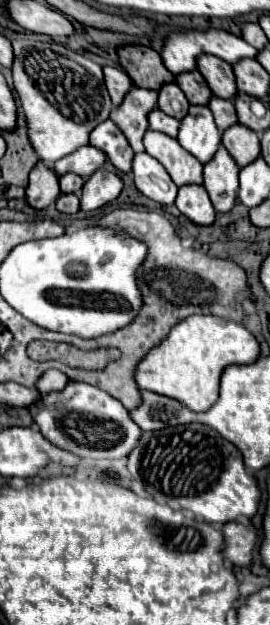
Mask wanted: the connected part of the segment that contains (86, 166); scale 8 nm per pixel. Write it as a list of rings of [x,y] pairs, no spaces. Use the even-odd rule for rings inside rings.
[[[88,144],[88,146],[80,146],[78,150],[74,150],[74,154],[64,156],[62,160],[54,162],[52,168],[56,170],[58,176],[62,176],[66,172],[74,172],[74,174],[80,174],[80,176],[90,176],[98,168],[102,168],[104,162],[106,162],[106,156],[102,154],[102,150]]]

